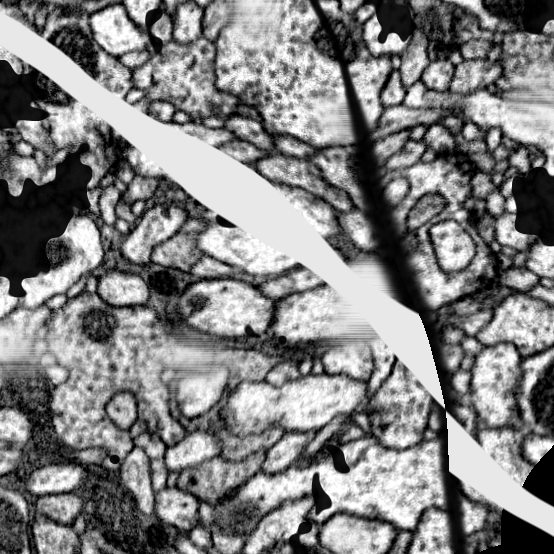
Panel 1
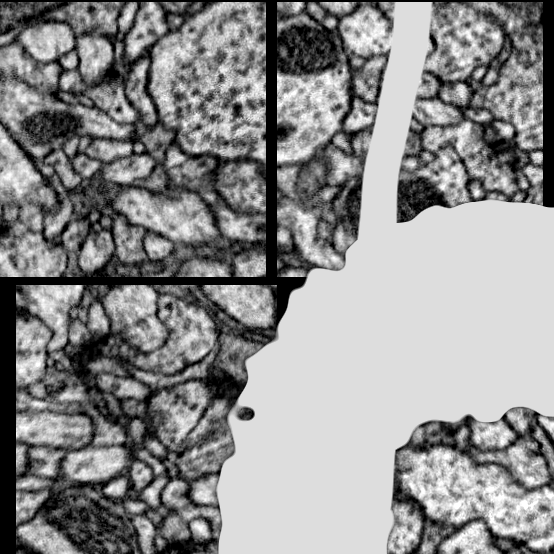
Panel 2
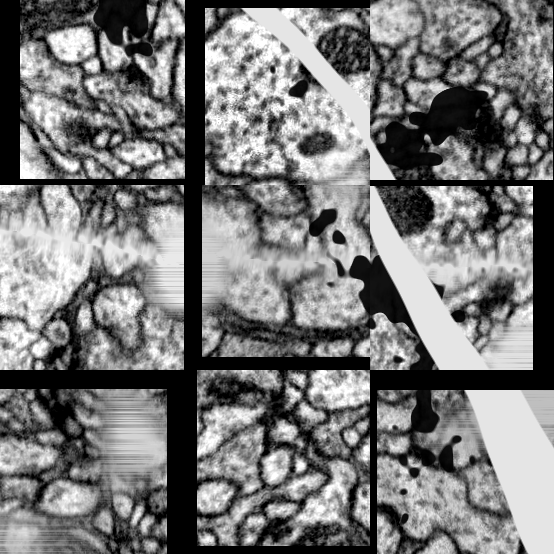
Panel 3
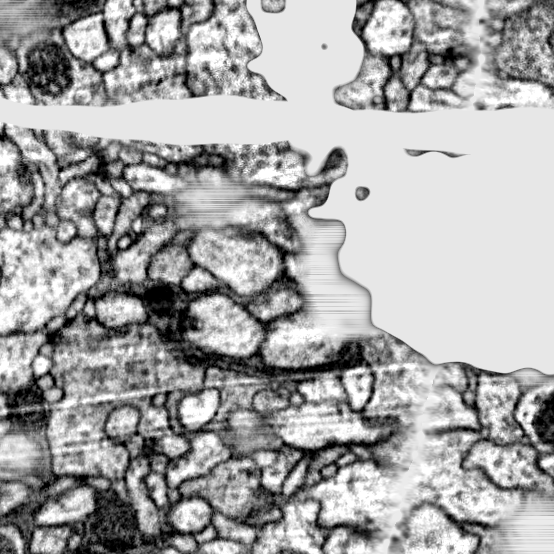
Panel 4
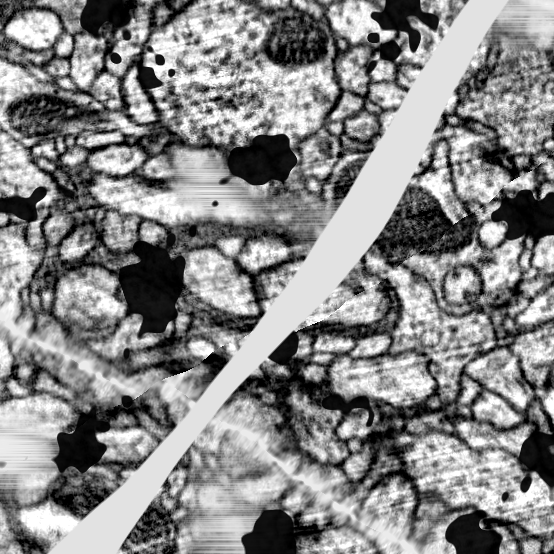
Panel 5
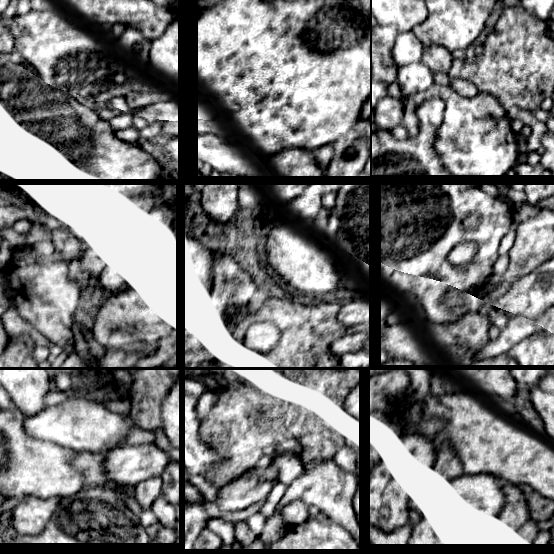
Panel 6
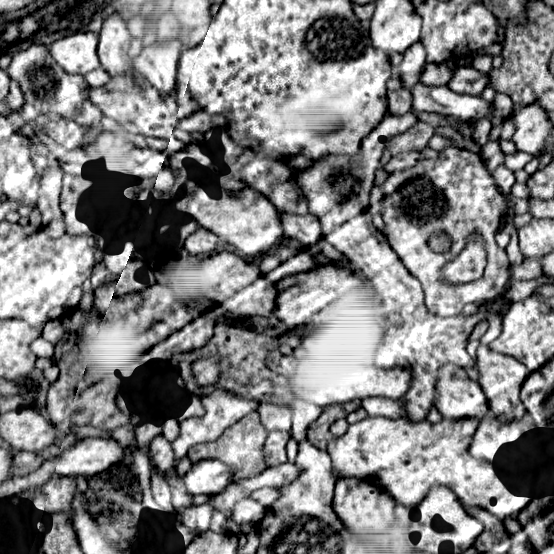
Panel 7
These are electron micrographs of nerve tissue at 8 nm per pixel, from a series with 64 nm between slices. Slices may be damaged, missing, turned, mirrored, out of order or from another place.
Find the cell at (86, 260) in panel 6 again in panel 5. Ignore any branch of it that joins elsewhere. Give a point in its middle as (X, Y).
(59, 225)

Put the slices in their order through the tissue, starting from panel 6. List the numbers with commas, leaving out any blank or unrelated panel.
6, 5, 2, 3, 7, 4, 1

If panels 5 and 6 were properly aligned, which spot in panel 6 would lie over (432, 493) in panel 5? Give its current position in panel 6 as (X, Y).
(445, 457)

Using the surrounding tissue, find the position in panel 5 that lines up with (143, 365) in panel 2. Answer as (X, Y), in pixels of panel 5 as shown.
(96, 349)

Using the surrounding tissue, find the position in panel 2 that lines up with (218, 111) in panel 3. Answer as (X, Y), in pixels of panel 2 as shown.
(193, 95)

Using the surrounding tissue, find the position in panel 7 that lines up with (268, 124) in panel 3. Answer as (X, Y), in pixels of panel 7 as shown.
(274, 100)

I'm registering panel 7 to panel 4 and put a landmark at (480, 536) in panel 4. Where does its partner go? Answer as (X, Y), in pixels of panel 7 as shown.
(484, 522)

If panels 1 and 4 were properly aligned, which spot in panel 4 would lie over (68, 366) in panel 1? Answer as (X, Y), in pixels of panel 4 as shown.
(65, 389)

